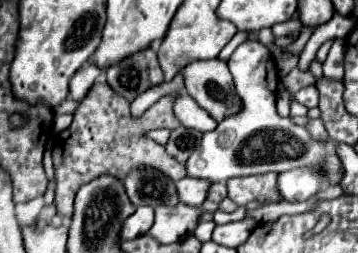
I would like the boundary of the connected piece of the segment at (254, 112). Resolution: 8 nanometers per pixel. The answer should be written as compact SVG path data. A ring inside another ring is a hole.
M258 41L242 43L228 59L230 73L236 83L236 93L242 99L242 111L238 115L226 117L214 131L202 137L198 151L186 163L190 177L210 179L212 183L226 183L232 177L258 175L258 173L282 173L298 167L320 169L330 185L340 185L342 163L332 141L314 139L308 135L306 127L298 127L290 117L280 117L276 111L276 91L278 91L278 69L272 53Z

